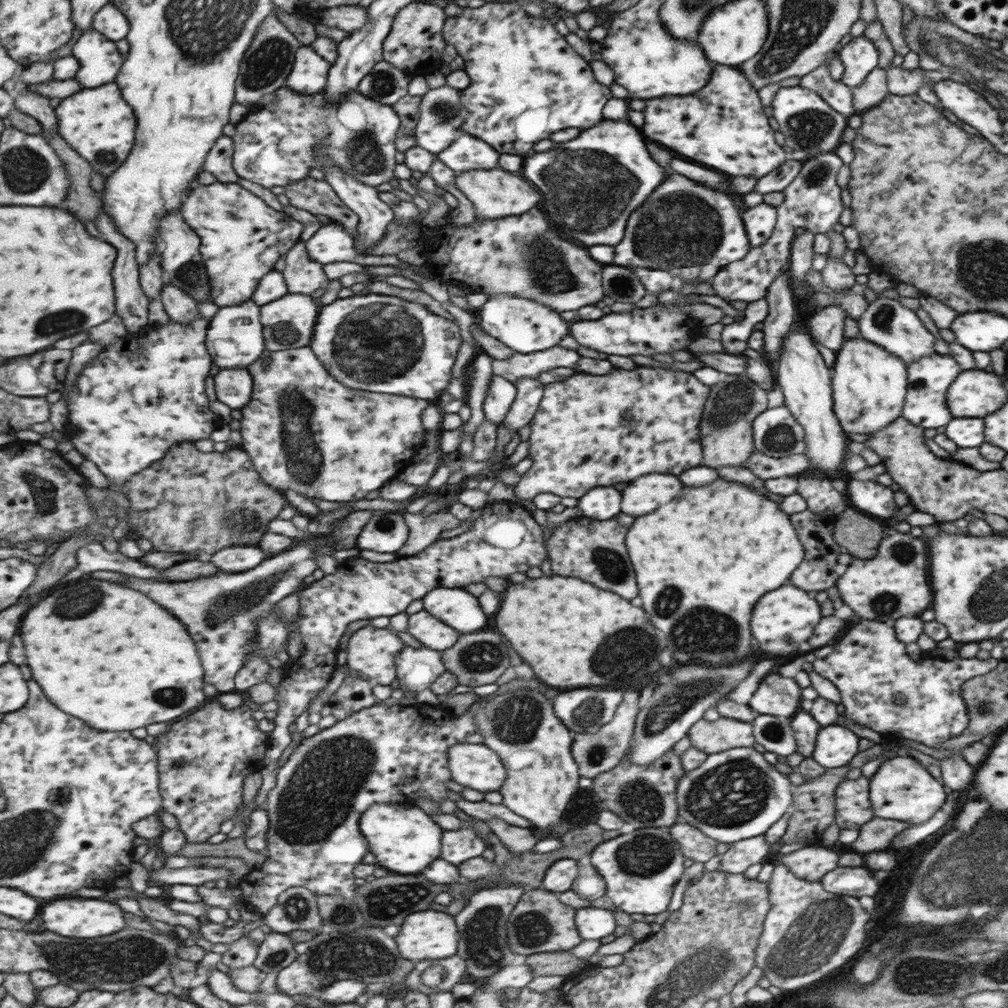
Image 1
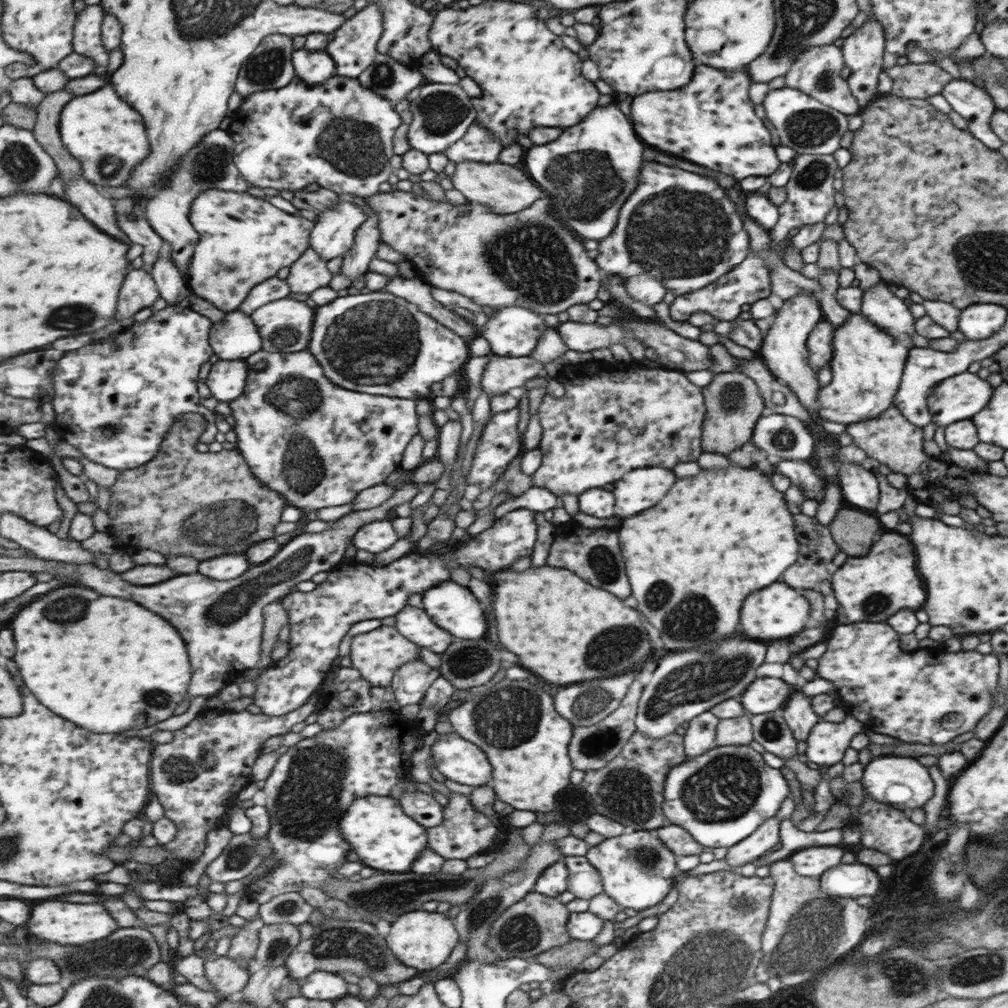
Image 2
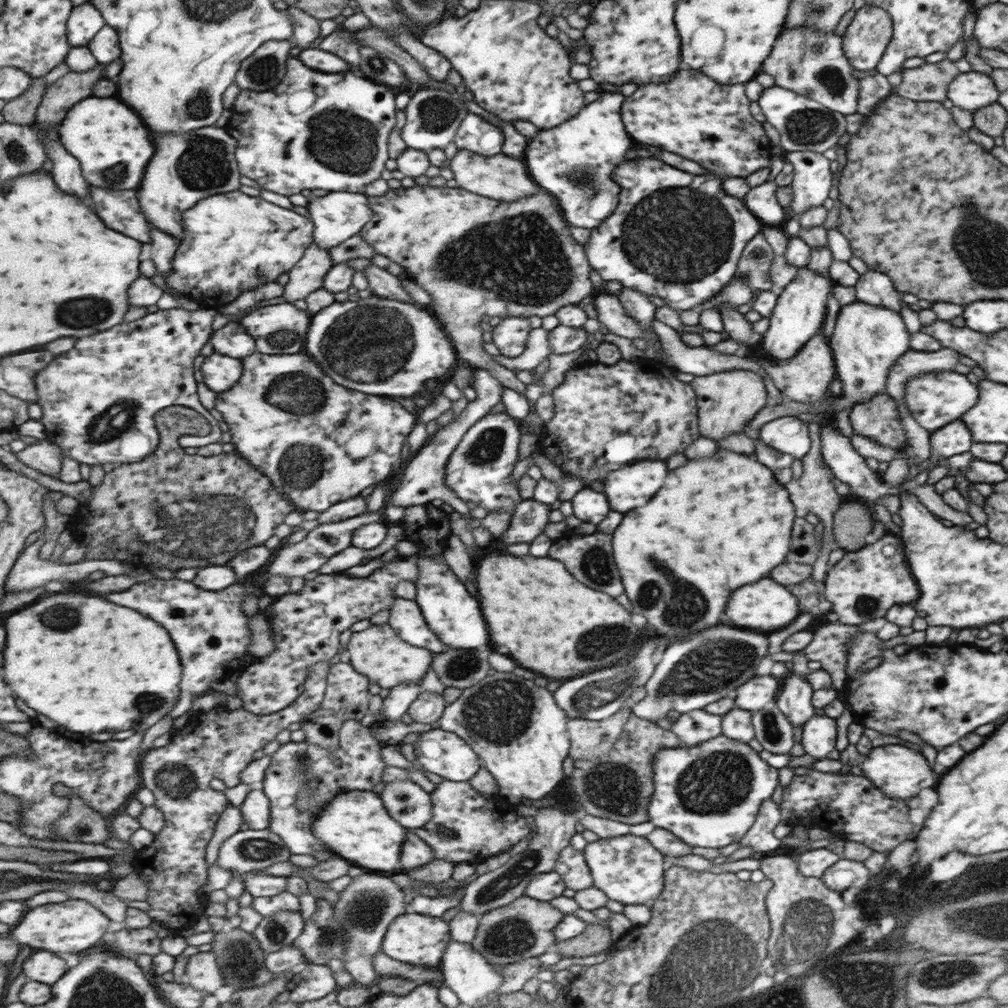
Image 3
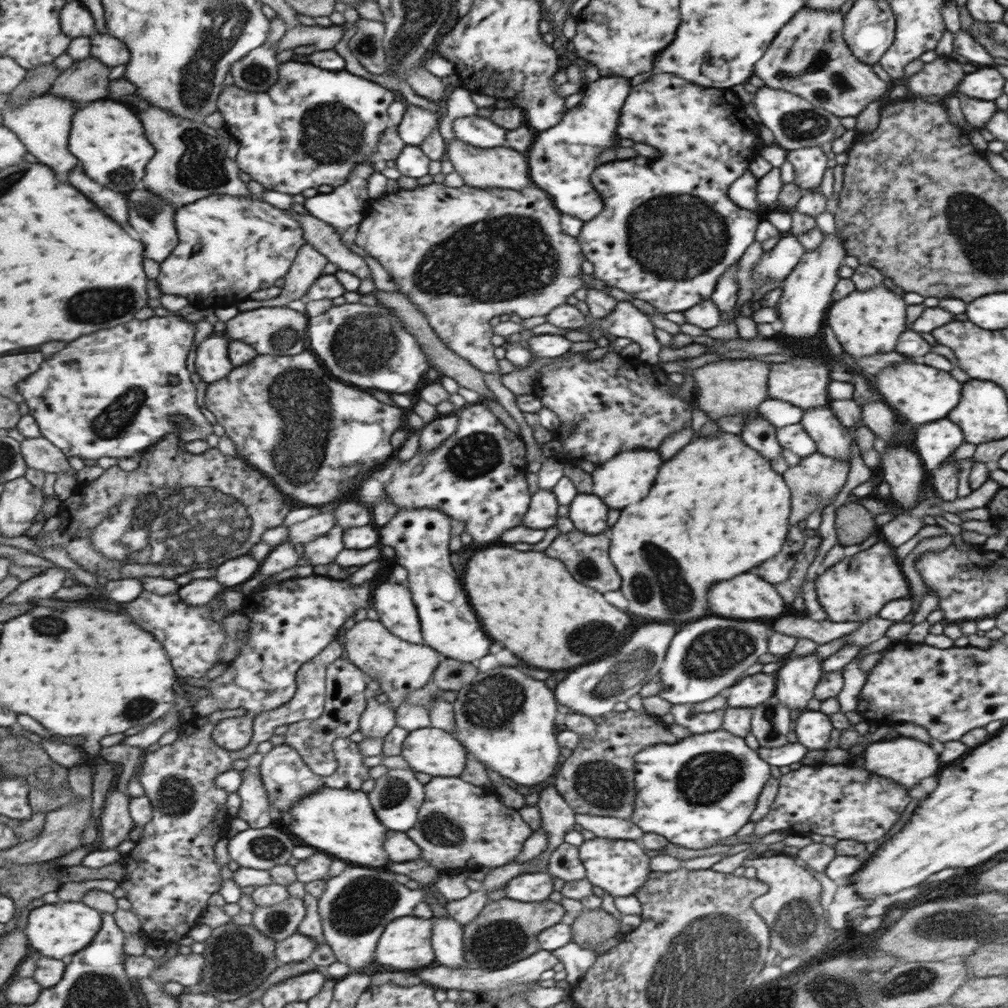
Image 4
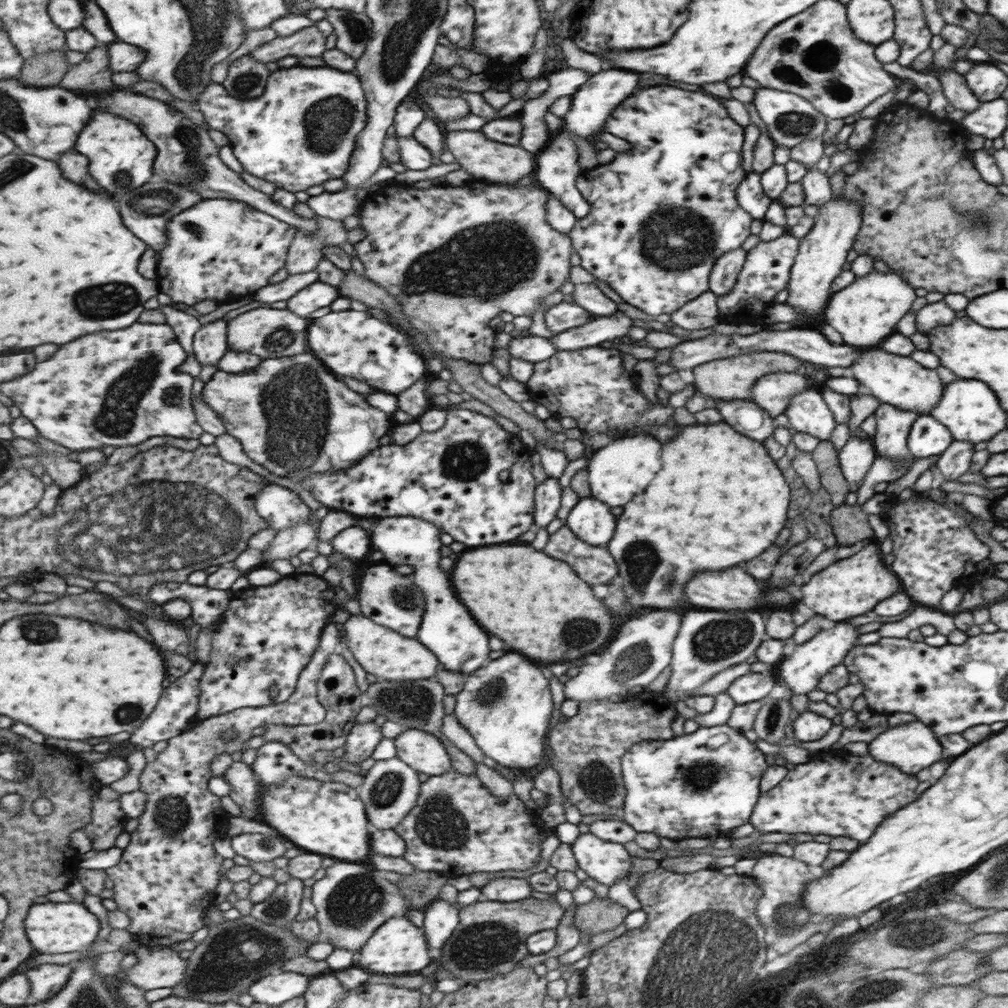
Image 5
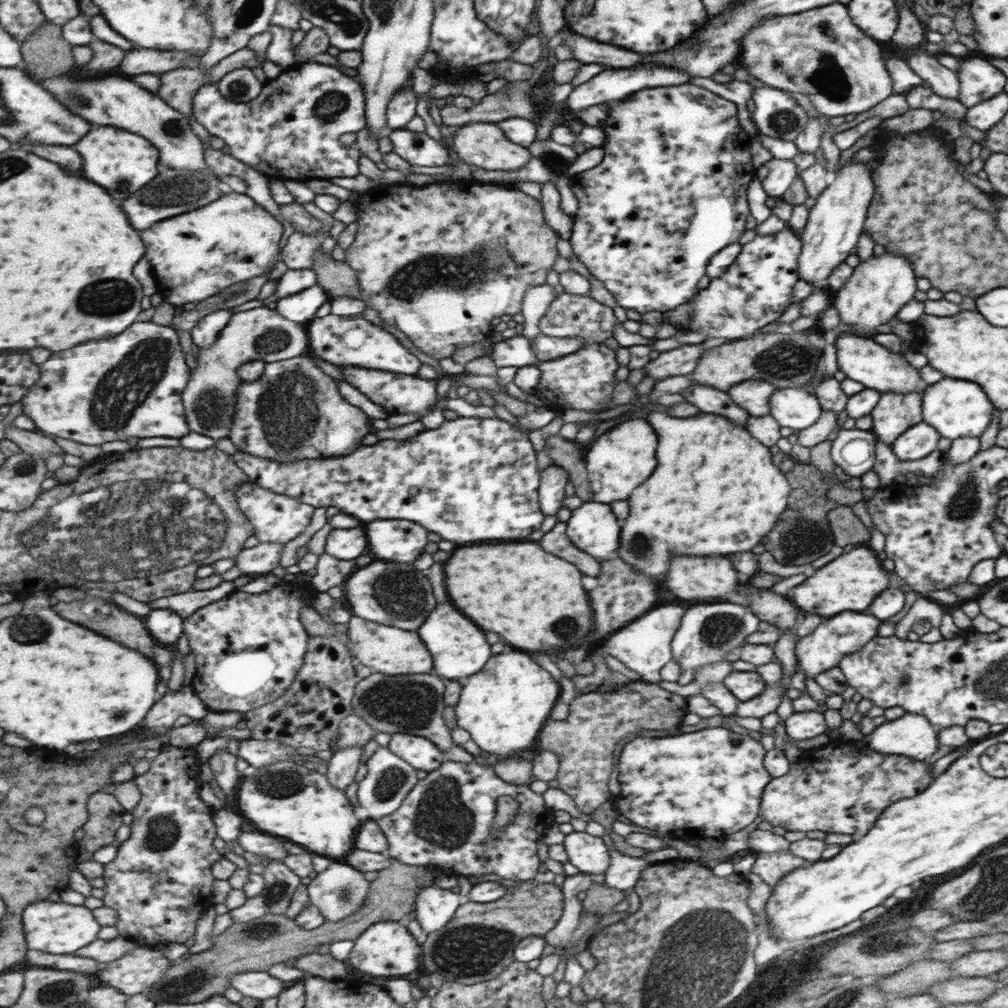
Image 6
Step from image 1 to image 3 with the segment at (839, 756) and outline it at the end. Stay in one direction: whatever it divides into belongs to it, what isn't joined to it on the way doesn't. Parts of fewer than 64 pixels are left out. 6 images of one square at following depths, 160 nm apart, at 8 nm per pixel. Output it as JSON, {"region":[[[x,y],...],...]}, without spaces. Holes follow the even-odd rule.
{"region":[[[813,715],[801,725],[801,746],[805,754],[821,760],[837,740],[835,722],[825,715]]]}

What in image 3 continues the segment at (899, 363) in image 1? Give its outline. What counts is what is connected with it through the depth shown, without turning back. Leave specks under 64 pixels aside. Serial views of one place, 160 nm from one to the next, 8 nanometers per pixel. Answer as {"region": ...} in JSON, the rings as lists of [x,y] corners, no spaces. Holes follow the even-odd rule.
{"region":[[[857,300],[851,304],[840,307],[838,310],[834,329],[830,338],[830,347],[834,351],[835,370],[842,386],[842,394],[824,394],[820,402],[795,402],[784,398],[778,405],[768,404],[765,409],[745,426],[747,430],[758,430],[766,422],[785,416],[794,416],[800,412],[815,409],[820,414],[833,414],[847,411],[853,405],[863,404],[871,397],[885,390],[887,376],[891,366],[910,347],[910,336],[905,332],[901,316],[884,306],[870,305]]]}

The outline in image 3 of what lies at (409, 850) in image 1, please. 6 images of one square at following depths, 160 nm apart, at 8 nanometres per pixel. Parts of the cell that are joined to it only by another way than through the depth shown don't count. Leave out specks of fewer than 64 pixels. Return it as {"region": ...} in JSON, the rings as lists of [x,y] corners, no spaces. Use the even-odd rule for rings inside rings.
{"region":[[[349,791],[335,798],[327,810],[317,816],[319,820],[314,822],[315,834],[319,834],[318,840],[327,842],[331,850],[335,850],[339,856],[363,866],[371,868],[369,872],[402,872],[401,848],[407,840],[407,834],[413,830],[407,830],[398,819],[395,819],[387,810],[382,795],[373,791]]]}

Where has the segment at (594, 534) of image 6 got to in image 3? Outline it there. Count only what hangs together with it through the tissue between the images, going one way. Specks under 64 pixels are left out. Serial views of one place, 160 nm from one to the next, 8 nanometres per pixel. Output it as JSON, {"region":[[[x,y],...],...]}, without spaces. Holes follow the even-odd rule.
{"region":[[[583,487],[570,500],[572,515],[578,521],[582,520],[592,525],[603,521],[605,515],[611,511],[607,506],[605,495],[594,492],[589,487]]]}

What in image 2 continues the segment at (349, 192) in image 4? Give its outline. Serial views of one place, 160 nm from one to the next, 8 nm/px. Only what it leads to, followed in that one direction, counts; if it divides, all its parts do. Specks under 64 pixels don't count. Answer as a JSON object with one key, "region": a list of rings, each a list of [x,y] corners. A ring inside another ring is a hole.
{"region":[[[340,198],[336,205],[318,213],[310,236],[310,248],[327,261],[345,257],[368,216],[370,214],[362,206]]]}

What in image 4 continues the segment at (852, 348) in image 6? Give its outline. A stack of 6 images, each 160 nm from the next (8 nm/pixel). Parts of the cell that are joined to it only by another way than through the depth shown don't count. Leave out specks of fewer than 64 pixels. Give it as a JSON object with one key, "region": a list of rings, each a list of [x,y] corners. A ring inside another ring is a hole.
{"region":[[[900,362],[887,365],[874,375],[874,388],[886,404],[911,425],[925,425],[941,420],[955,409],[961,400],[963,385],[948,372],[924,365],[923,362]]]}

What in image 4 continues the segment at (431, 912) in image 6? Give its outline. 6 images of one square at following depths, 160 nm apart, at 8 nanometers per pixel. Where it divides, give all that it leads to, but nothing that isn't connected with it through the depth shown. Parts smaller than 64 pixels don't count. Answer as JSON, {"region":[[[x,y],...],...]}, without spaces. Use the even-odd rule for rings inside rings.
{"region":[[[449,915],[433,917],[432,944],[435,950],[436,964],[459,970],[463,961],[463,947],[461,947],[462,928]]]}

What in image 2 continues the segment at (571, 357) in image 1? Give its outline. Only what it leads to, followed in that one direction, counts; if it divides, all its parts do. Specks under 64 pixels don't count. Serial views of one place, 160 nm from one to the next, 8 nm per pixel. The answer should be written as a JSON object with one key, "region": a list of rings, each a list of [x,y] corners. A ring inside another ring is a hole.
{"region":[[[490,355],[477,388],[488,397],[503,394],[516,386],[523,386],[525,380],[536,376],[547,362],[537,362],[528,356],[509,357]]]}

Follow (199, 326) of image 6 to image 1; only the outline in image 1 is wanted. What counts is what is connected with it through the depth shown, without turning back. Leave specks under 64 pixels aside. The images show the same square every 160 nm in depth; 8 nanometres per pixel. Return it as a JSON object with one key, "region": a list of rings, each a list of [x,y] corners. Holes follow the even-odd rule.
{"region":[[[220,369],[214,376],[218,400],[230,408],[242,409],[251,399],[254,378],[247,369]]]}

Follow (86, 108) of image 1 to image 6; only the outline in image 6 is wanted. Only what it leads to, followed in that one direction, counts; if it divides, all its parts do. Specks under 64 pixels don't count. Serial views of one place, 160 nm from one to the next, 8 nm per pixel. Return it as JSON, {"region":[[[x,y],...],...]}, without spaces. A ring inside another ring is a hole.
{"region":[[[101,126],[87,134],[79,146],[75,146],[85,160],[85,176],[95,184],[109,190],[117,200],[127,200],[133,192],[141,190],[159,174],[160,150],[155,148],[147,138],[131,134],[113,126]]]}

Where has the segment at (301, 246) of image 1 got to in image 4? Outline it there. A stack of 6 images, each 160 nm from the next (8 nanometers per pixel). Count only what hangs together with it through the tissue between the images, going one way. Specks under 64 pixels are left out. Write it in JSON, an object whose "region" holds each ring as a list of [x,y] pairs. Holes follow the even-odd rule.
{"region":[[[307,243],[298,252],[298,258],[286,274],[279,298],[269,301],[254,301],[250,298],[237,305],[239,312],[255,310],[263,307],[285,307],[287,302],[302,300],[310,286],[323,275],[324,266],[330,264],[325,254],[321,254],[312,244]]]}

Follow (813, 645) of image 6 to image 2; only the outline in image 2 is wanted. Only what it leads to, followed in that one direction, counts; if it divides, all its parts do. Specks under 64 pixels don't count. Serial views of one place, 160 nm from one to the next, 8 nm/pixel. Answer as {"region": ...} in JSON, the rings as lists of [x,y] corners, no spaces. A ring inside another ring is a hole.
{"region":[[[795,687],[780,711],[796,742],[807,740],[811,727],[820,719],[810,705],[810,699]]]}

